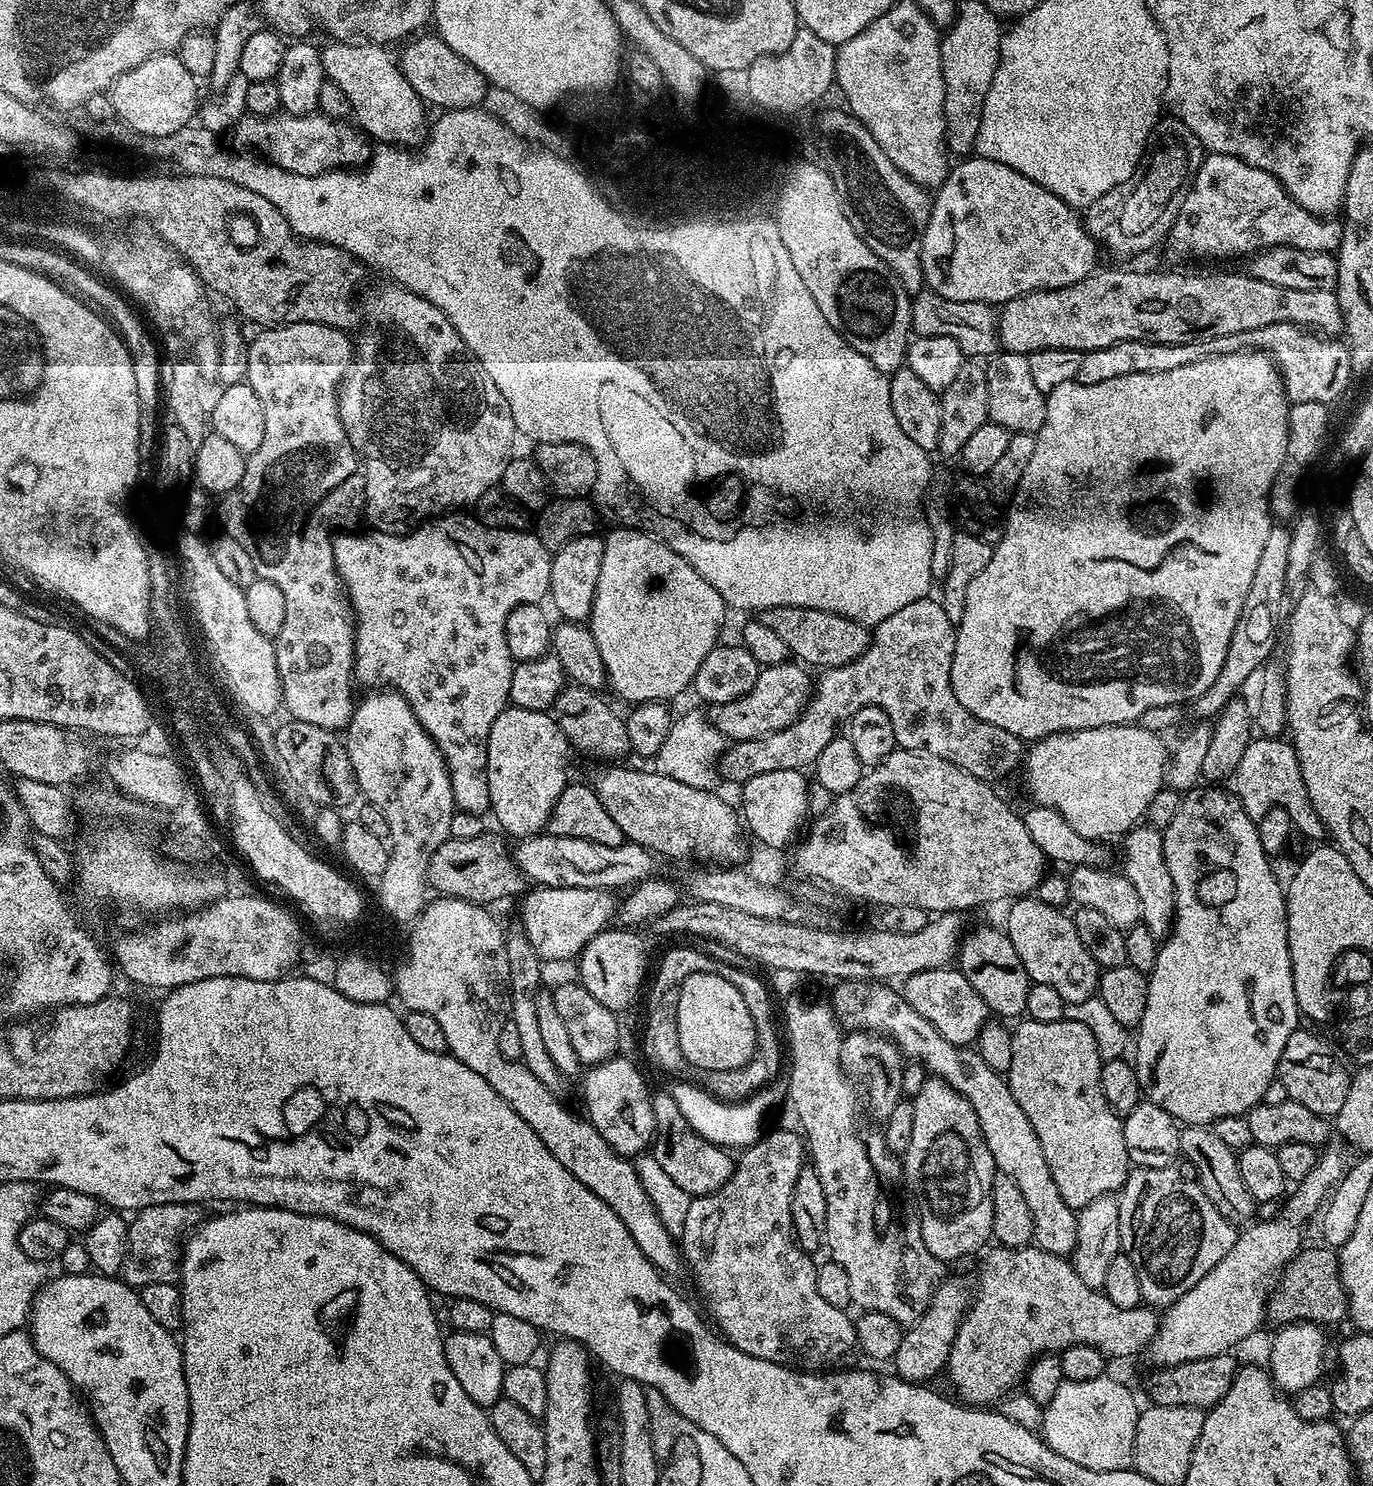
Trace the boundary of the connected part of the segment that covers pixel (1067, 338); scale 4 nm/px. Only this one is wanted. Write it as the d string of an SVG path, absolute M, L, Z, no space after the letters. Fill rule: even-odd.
M1108 268L1097 270L1074 282L1070 286L1061 288L1046 288L1042 292L1027 292L1018 298L1008 300L998 312L998 340L1009 352L1037 352L1038 350L1074 350L1081 354L1093 352L1106 346L1114 346L1114 342L1126 342L1127 340L1145 340L1146 342L1166 342L1167 344L1192 344L1196 340L1209 340L1226 334L1242 334L1246 330L1258 330L1262 326L1270 326L1278 322L1290 322L1299 324L1301 328L1309 329L1317 334L1323 334L1329 338L1345 331L1344 313L1339 308L1338 298L1333 290L1286 290L1286 286L1273 286L1271 282L1262 282L1258 278L1240 272L1212 272L1209 276L1187 276L1184 272L1127 272L1124 268Z

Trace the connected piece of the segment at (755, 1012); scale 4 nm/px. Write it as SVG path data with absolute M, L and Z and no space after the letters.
M733 967L730 972L730 979L735 988L746 993L748 1009L752 1015L752 1021L756 1027L756 1049L750 1058L741 1068L734 1070L718 1070L717 1072L701 1072L688 1063L682 1052L645 1052L643 1059L656 1068L661 1068L666 1075L672 1076L677 1081L695 1081L714 1099L737 1102L747 1100L749 1096L755 1095L761 1088L767 1087L781 1075L780 1056L782 1060L782 1040L776 1037L776 1028L772 1025L772 1004L768 1001L768 988L752 972L744 968Z

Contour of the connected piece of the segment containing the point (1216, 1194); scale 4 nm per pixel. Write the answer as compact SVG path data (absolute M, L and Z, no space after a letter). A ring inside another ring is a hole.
M1202 1124L1181 1127L1180 1156L1189 1160L1187 1163L1194 1169L1196 1179L1204 1187L1204 1193L1208 1195L1210 1202L1214 1202L1218 1214L1222 1214L1237 1226L1247 1225L1257 1215L1255 1212L1258 1211L1258 1205L1252 1199L1250 1190L1246 1190L1242 1174L1238 1174L1237 1153L1230 1146L1226 1146L1226 1142L1218 1138L1218 1134L1214 1134L1212 1127Z

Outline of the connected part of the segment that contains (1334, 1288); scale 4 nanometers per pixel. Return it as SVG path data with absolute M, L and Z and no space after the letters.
M1301 1247L1295 1258L1280 1273L1275 1288L1268 1295L1266 1316L1276 1326L1311 1322L1321 1326L1336 1324L1348 1316L1348 1295L1340 1281L1340 1257L1331 1247Z

